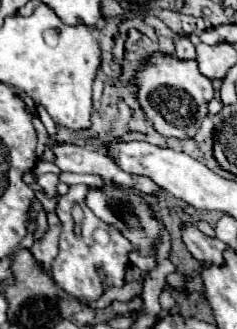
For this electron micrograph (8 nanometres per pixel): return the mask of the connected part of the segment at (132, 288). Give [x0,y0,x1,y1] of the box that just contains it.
[87,266,143,309]

